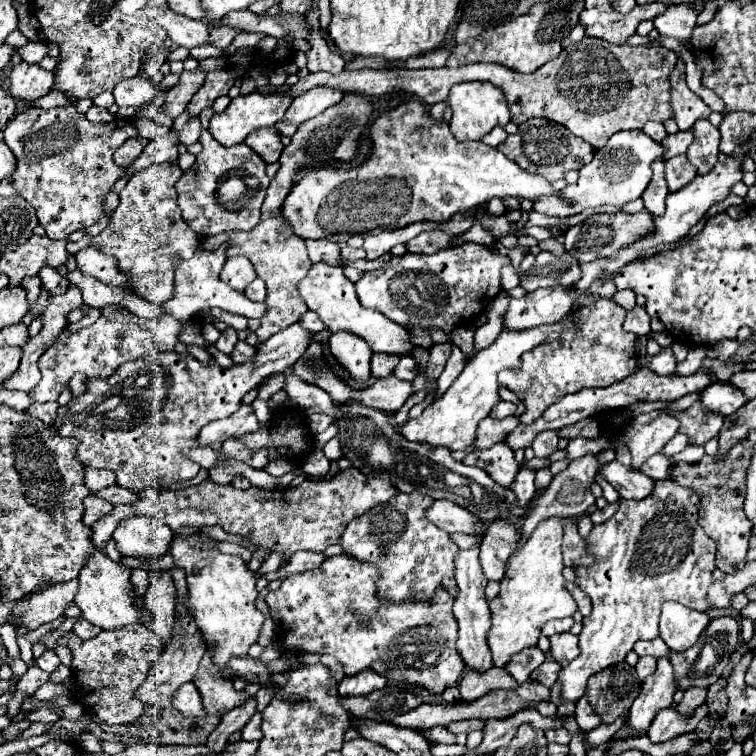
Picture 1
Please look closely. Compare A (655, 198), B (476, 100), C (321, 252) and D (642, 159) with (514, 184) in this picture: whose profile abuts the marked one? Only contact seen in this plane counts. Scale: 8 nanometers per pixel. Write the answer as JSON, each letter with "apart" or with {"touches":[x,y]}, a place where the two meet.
{"A":"apart","B":{"touches":[458,139]},"C":{"touches":[322,239]},"D":{"touches":[550,195]}}

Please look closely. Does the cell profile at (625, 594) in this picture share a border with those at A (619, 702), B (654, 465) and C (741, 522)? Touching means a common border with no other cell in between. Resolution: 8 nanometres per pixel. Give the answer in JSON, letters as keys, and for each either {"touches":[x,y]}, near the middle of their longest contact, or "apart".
{"A":{"touches":[600,671]},"B":{"touches":[663,478]},"C":{"touches":[698,514]}}

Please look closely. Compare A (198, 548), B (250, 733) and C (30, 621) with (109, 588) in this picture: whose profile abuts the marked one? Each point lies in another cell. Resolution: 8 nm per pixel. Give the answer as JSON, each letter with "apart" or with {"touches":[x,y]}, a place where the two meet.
{"A":"apart","B":"apart","C":{"touches":[76,591]}}

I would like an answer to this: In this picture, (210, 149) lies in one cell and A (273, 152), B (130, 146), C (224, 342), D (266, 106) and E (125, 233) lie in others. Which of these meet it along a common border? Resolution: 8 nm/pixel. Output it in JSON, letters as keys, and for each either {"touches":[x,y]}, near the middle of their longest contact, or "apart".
{"A":{"touches":[255,151]},"B":"apart","C":"apart","D":{"touches":[220,143]},"E":{"touches":[181,210]}}

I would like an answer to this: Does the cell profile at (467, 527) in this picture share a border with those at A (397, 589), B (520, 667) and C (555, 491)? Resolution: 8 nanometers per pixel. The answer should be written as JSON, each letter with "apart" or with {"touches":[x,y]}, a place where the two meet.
{"A":{"touches":[433,522]},"B":"apart","C":"apart"}

